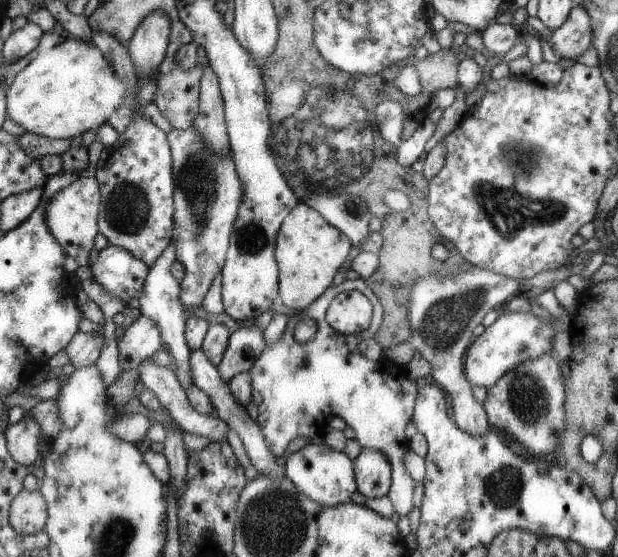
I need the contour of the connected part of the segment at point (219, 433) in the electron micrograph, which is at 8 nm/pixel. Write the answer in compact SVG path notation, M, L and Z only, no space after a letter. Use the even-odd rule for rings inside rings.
M152 356L140 360L136 368L138 368L140 372L139 380L142 380L145 386L154 392L161 402L162 407L178 422L178 426L182 428L183 432L205 436L211 443L227 442L226 436L228 436L229 426L218 416L208 416L206 413L202 414L194 410L194 407L188 400L188 396L186 396L185 390L180 386L180 382L178 382L178 378L176 378L175 371L170 367L156 364Z

